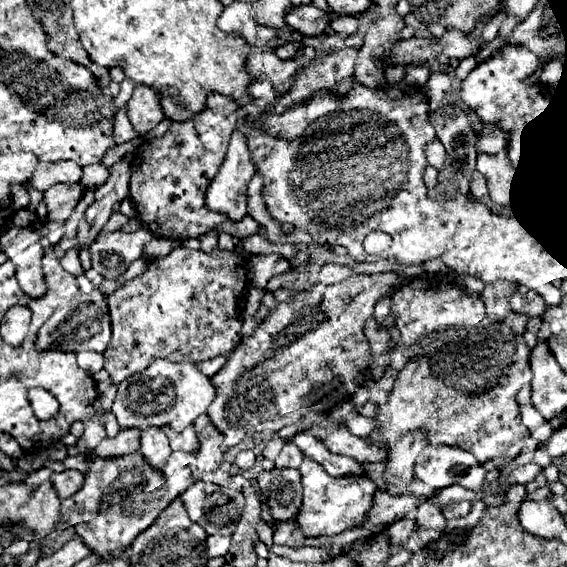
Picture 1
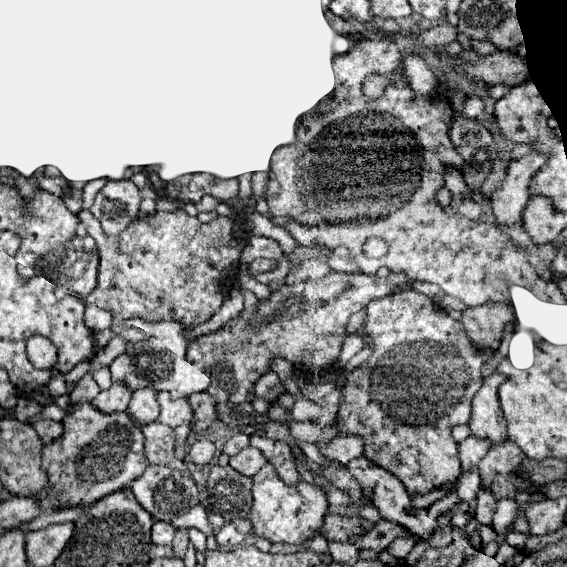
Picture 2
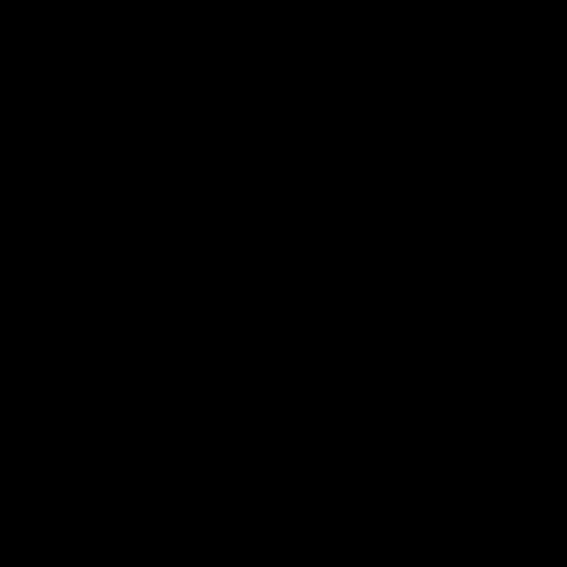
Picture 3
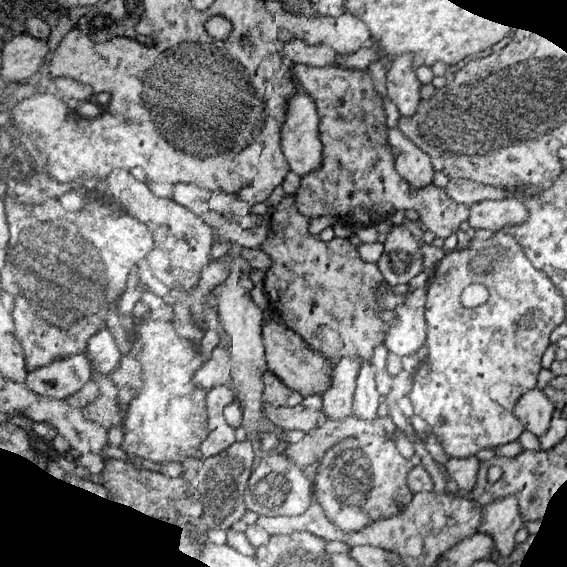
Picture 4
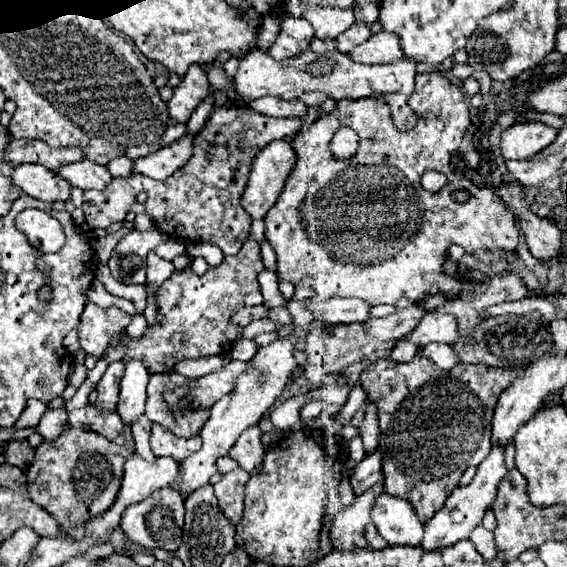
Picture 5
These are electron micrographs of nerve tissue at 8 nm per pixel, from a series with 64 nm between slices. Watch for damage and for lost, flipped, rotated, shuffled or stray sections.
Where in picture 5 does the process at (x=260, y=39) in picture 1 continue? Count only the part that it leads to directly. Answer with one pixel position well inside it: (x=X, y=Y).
(x=296, y=36)

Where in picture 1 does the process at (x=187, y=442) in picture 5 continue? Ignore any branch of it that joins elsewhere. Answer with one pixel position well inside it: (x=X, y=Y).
(x=188, y=441)

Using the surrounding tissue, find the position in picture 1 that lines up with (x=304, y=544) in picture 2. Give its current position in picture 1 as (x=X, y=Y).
(x=361, y=525)

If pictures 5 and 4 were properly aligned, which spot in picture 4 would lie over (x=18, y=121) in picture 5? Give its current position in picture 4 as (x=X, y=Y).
(x=553, y=167)

